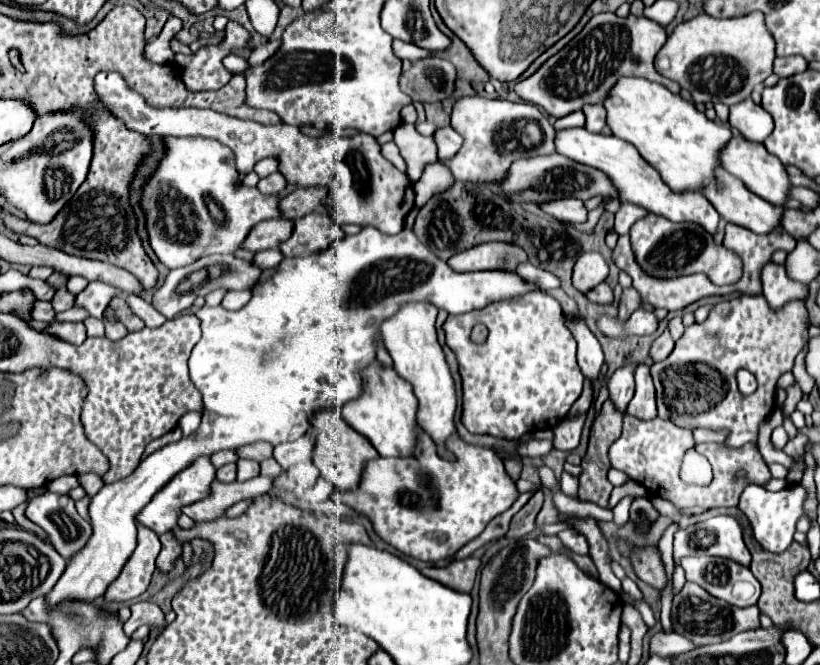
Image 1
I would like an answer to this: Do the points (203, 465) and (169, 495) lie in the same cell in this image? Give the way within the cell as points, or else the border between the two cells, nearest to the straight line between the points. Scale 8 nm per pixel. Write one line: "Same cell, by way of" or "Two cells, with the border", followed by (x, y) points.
Same cell, by way of (191, 485), (169, 494)

